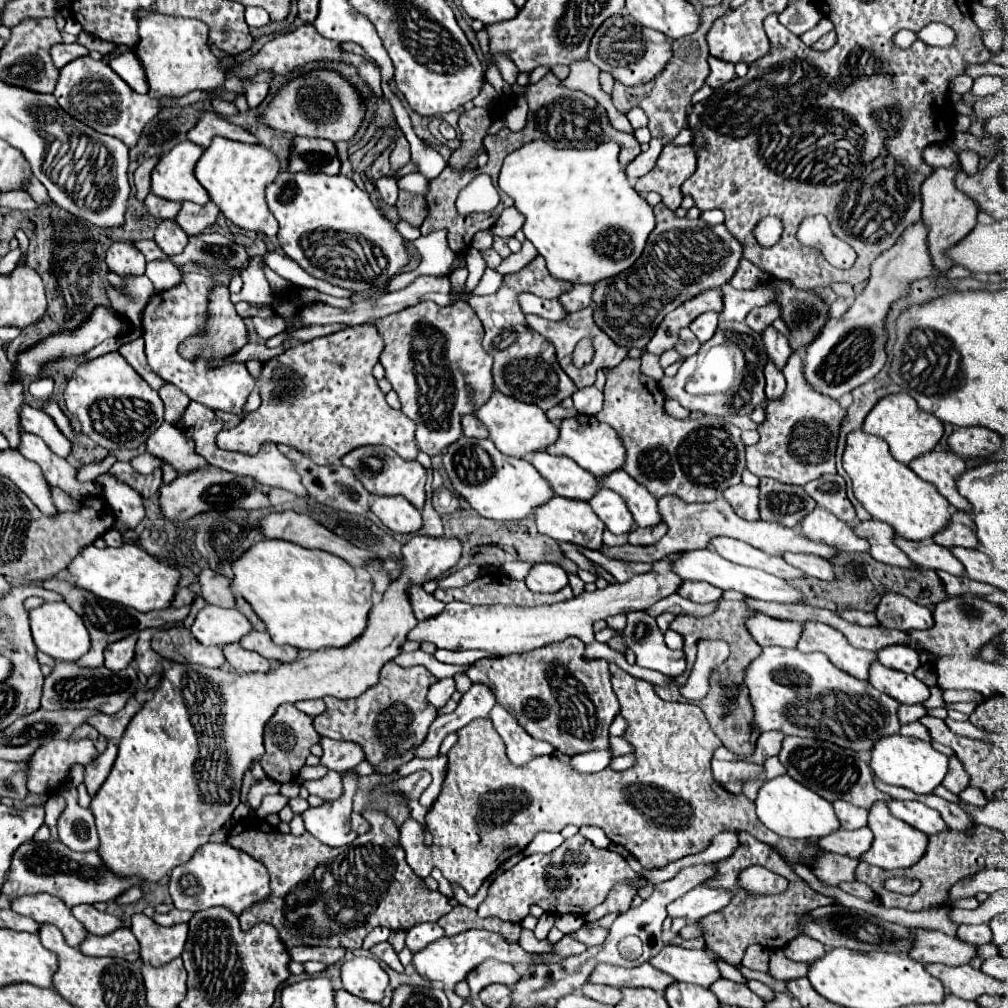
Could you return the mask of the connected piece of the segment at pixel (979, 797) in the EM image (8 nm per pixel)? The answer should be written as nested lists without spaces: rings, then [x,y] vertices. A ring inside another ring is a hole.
[[[968,787],[966,791],[962,791],[962,795],[960,795],[960,799],[966,803],[966,805],[974,805],[974,807],[982,807],[982,805],[986,805],[988,803],[988,799],[984,797],[984,793],[980,791],[980,789],[974,789],[974,787]]]

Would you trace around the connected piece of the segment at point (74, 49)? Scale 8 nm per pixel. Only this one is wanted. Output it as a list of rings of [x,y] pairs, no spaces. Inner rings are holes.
[[[60,43],[60,45],[52,47],[52,59],[54,59],[54,65],[58,69],[62,69],[66,63],[70,63],[78,57],[84,57],[84,55],[88,55],[88,49],[84,45],[78,45],[78,43],[74,43],[74,45]]]

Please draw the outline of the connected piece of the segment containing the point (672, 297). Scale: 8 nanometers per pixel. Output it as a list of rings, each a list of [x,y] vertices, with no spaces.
[[[664,203],[654,207],[656,227],[648,237],[640,259],[624,273],[594,285],[594,323],[622,347],[646,347],[662,319],[684,301],[706,289],[722,287],[736,273],[742,259],[742,243],[724,225],[708,225],[702,219],[678,219]]]

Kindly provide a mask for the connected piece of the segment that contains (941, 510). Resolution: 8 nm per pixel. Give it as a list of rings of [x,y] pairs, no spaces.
[[[864,431],[850,433],[842,465],[852,479],[854,497],[862,503],[862,507],[874,519],[894,525],[900,537],[910,541],[926,541],[950,525],[950,503],[936,491],[934,485],[920,479],[908,465],[898,463],[890,455],[884,439],[872,437]]]

